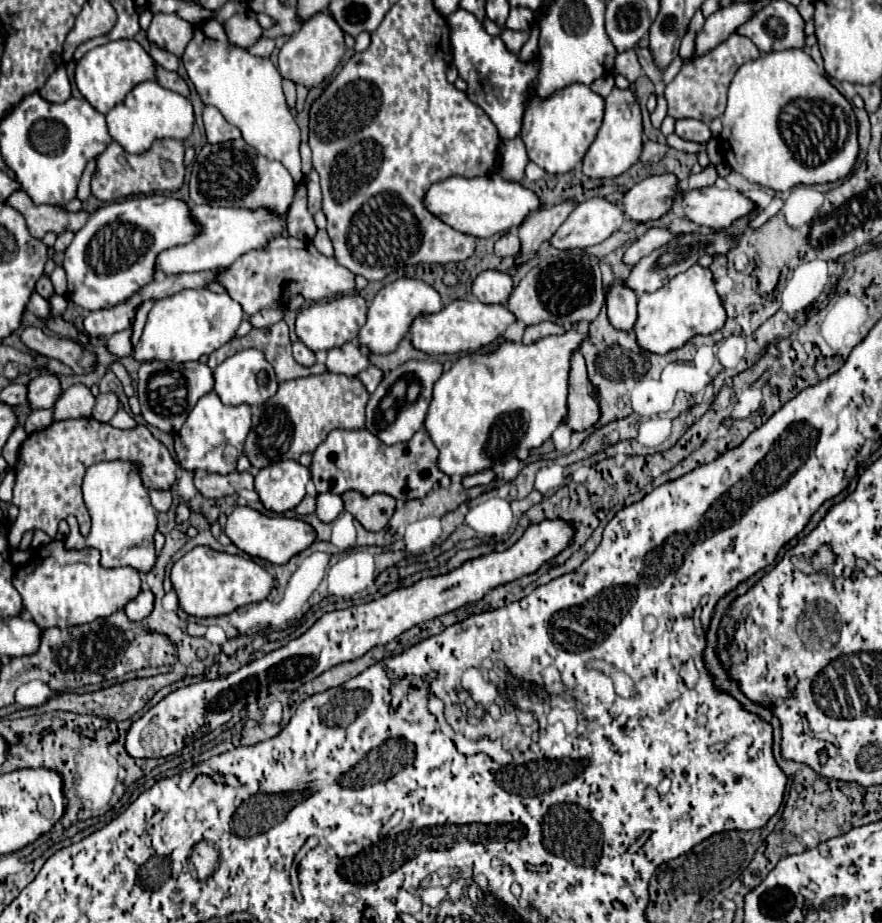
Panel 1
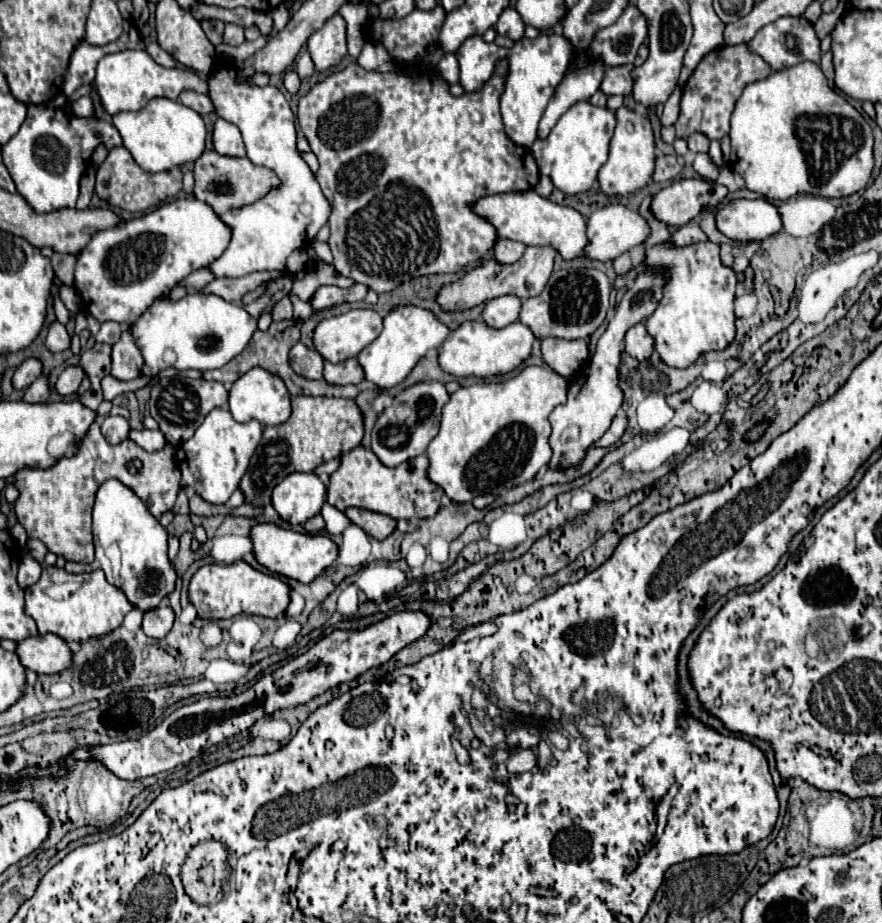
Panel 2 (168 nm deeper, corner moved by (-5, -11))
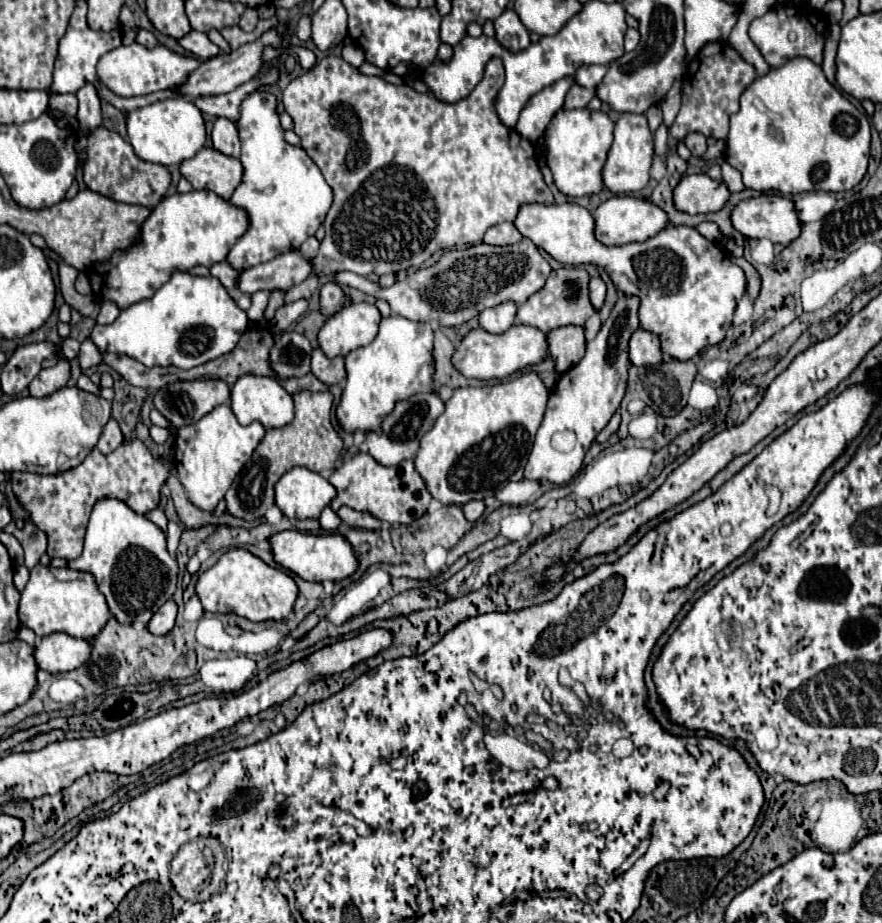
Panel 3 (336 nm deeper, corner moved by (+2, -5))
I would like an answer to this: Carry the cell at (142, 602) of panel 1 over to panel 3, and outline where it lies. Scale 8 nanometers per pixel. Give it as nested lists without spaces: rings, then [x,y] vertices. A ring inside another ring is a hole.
[[[171,599],[163,605],[163,609],[159,609],[159,613],[155,613],[155,617],[149,621],[147,629],[153,635],[167,635],[175,627],[175,617],[177,617],[177,603]]]

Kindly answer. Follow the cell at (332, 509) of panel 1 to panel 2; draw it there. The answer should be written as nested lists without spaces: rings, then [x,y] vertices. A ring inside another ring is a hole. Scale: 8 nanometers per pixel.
[[[328,503],[322,505],[322,511],[320,513],[322,513],[324,521],[326,521],[326,531],[330,535],[338,535],[338,533],[342,533],[350,525],[350,519],[342,511],[338,511],[336,507],[332,507]]]

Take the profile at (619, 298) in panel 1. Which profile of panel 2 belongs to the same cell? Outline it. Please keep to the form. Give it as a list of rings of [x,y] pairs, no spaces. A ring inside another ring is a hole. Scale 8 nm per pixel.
[[[638,323],[638,325],[634,325],[634,327],[630,327],[626,331],[624,345],[626,345],[626,353],[628,355],[632,355],[638,361],[642,361],[642,359],[648,359],[650,357],[652,349],[654,349],[654,339],[646,331],[644,323]]]

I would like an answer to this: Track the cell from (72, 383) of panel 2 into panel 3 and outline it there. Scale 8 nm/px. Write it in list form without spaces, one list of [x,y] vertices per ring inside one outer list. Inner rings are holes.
[[[87,337],[83,343],[81,343],[81,351],[79,351],[79,365],[83,371],[87,371],[89,367],[95,367],[95,365],[101,365],[103,363],[103,355],[99,353],[99,349],[95,347],[95,343],[91,341],[91,337]]]

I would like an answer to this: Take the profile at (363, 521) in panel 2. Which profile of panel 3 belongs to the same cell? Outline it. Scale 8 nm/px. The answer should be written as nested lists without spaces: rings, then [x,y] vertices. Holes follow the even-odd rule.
[[[341,507],[337,511],[337,515],[341,517],[341,521],[353,529],[365,529],[365,531],[375,531],[381,527],[381,521],[371,517],[369,513],[361,513],[361,511],[355,511],[355,509],[349,509],[349,507]]]

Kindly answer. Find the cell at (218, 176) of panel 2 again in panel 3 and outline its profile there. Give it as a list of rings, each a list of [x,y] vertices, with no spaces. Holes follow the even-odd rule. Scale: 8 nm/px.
[[[207,147],[201,149],[195,157],[185,159],[179,169],[193,189],[209,189],[223,199],[231,199],[243,177],[243,165],[239,159],[227,157]]]

